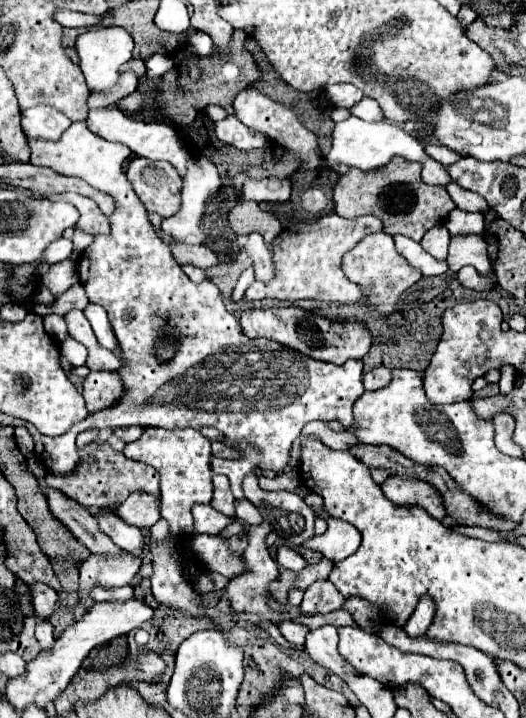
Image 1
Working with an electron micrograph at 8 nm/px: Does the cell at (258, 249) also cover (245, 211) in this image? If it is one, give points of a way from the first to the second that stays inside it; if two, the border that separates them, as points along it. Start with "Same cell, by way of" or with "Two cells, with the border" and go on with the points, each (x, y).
Two cells, with the border (243, 239), (249, 234), (258, 233), (261, 234), (262, 238), (264, 238), (264, 240), (270, 245)

